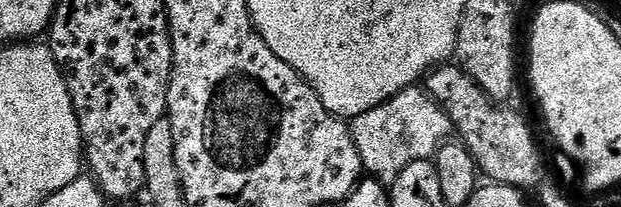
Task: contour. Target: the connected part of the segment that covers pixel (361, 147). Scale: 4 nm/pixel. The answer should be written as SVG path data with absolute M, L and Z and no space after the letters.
M409 86L373 108L358 114L349 125L362 170L375 179L392 179L413 161L430 158L437 146L452 132L450 119L437 103L418 86Z

